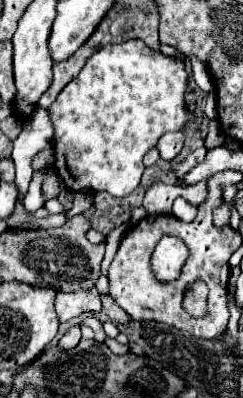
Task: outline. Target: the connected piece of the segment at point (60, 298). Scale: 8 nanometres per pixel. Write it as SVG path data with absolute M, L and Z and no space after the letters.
M97 288L93 290L77 290L77 292L59 292L55 302L57 314L61 322L67 322L83 312L99 312L101 310L101 296Z

